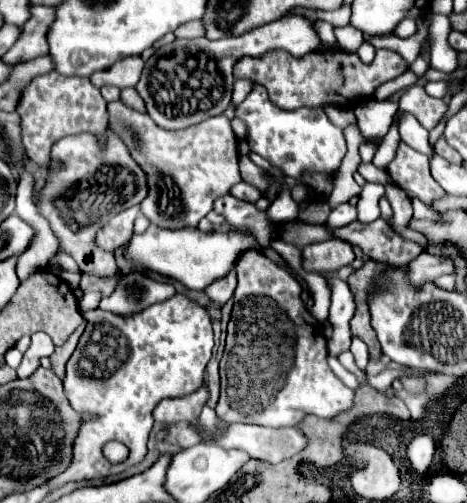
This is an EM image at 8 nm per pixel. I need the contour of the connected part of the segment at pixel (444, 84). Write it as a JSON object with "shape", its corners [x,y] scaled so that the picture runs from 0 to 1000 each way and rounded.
{"shape":[[[951,159],[916,163],[910,171],[912,185],[931,195],[951,195],[951,191],[957,189],[959,177],[961,163]]]}

